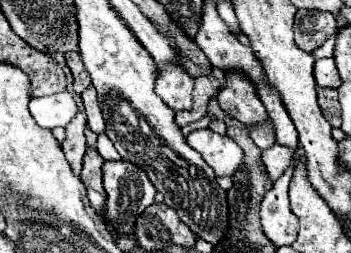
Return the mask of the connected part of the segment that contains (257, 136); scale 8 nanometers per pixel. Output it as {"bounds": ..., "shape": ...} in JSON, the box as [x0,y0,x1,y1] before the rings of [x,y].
{"bounds":[249,121,275,147],"shape":[[[269,121],[269,125],[257,125],[257,127],[249,127],[249,135],[251,139],[259,145],[259,147],[271,147],[273,143],[273,135],[275,135],[275,129],[273,129],[273,123]]]}

